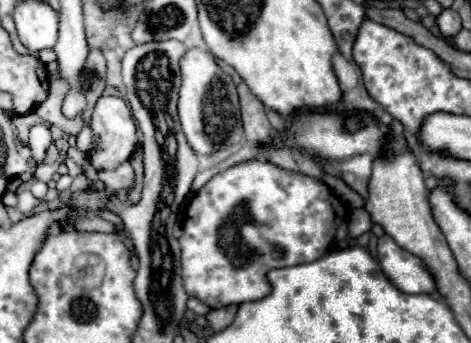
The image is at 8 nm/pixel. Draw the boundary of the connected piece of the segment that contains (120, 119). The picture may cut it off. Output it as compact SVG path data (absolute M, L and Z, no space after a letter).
M104 95L98 99L96 107L94 107L94 115L92 115L92 131L96 135L96 143L98 143L98 151L94 151L90 155L90 163L92 167L98 169L114 169L118 167L122 161L126 161L132 153L134 153L134 143L136 143L136 125L130 113L130 107L114 95Z

